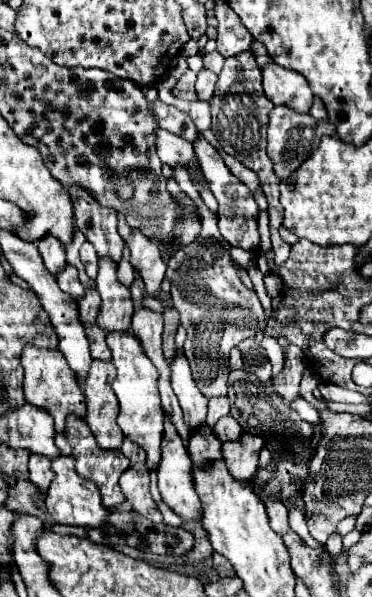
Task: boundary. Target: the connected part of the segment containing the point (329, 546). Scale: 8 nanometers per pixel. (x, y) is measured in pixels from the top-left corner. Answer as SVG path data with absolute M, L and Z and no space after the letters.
M336 533L330 537L330 541L324 545L324 549L328 551L328 555L330 555L330 563L332 563L332 567L336 565L336 561L338 561L338 557L340 557L340 553L342 553L342 537L338 537Z

